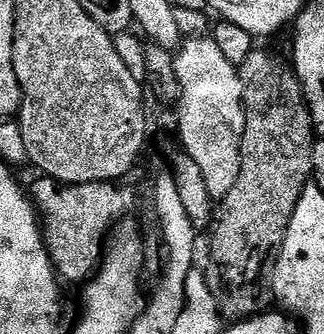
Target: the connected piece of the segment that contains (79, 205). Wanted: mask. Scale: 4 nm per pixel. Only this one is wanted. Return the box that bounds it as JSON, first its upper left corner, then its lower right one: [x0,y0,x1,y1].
[29,177,134,284]

